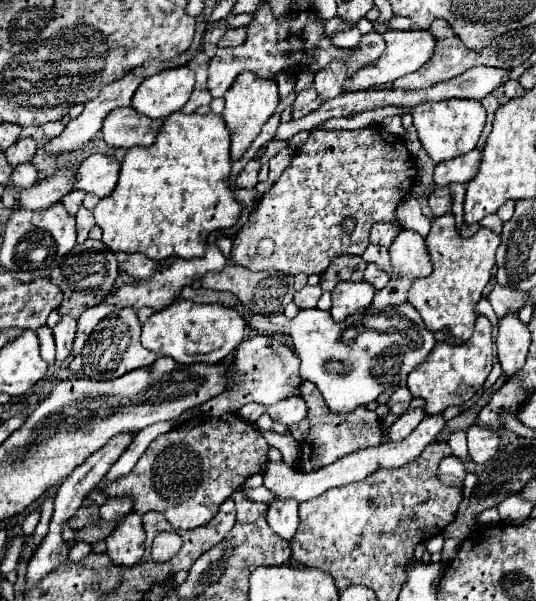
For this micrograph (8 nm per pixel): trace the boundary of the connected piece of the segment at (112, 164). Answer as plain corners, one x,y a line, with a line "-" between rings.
93,153
89,155
77,169
77,181
73,189
81,189
85,193
105,197
117,185
119,177
119,161
109,155

